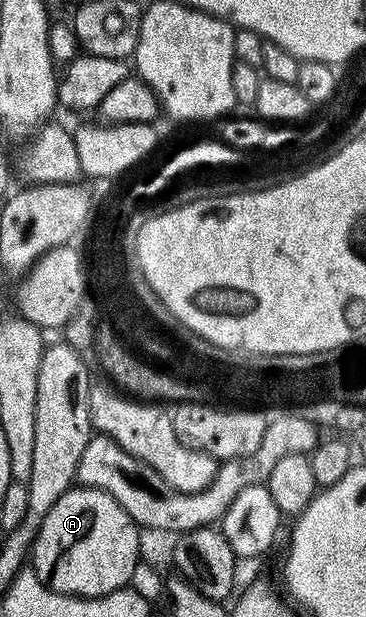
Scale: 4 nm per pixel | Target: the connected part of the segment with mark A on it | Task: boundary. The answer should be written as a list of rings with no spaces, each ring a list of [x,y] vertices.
[[[90,486],[70,488],[47,512],[33,541],[31,568],[38,580],[47,588],[72,598],[98,598],[116,590],[124,590],[141,562],[139,550],[140,529],[132,516],[127,513],[107,492],[92,490]]]

